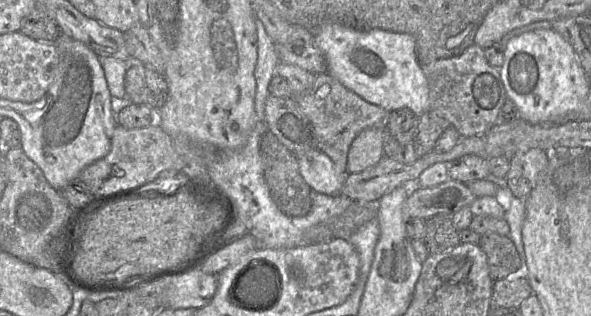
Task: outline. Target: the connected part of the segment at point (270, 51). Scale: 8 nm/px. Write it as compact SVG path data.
M256 19L257 61L254 70L256 80L255 112L257 121L264 121L265 103L269 93L269 85L275 75L279 59L275 45L265 31L261 21Z

